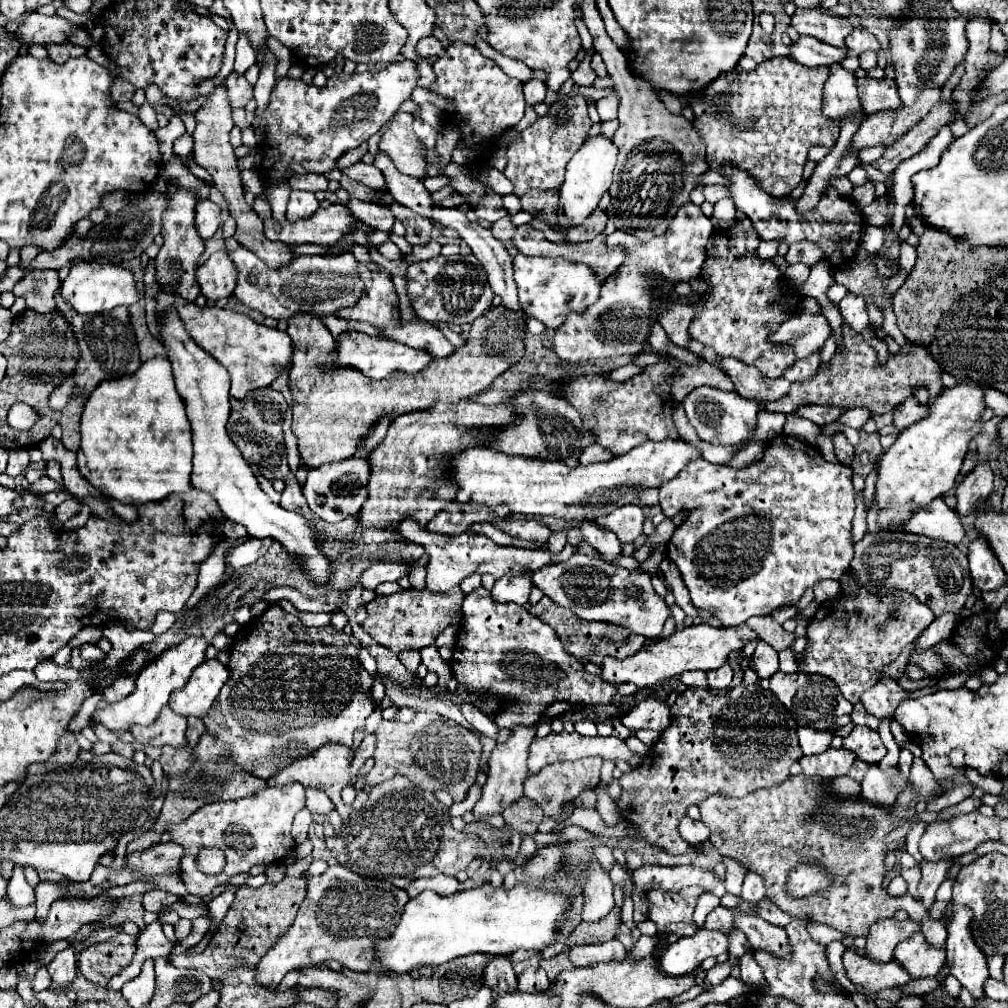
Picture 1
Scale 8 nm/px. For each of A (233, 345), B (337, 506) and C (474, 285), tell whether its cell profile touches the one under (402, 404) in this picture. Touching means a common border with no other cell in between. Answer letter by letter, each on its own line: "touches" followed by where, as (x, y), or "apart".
A: touches (292, 345)
B: touches (333, 461)
C: touches (482, 314)

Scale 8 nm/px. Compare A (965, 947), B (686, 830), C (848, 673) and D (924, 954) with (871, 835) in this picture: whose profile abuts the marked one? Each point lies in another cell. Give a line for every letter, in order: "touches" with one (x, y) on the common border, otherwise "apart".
A: touches (946, 933)
B: touches (707, 828)
C: apart
D: touches (929, 941)

